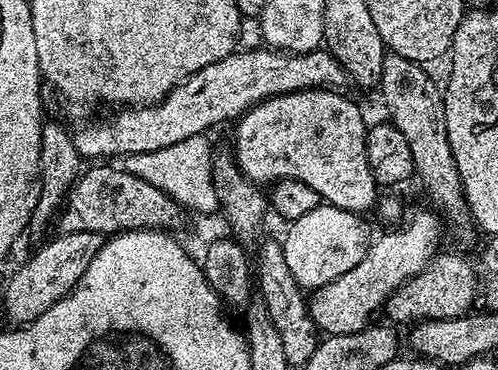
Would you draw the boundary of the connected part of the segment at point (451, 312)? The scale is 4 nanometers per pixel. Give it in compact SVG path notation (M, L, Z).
M441 254L432 258L425 270L409 278L399 290L392 292L384 307L384 314L391 318L391 323L413 324L425 322L427 318L460 318L475 309L478 278L474 275L469 260L458 254Z

